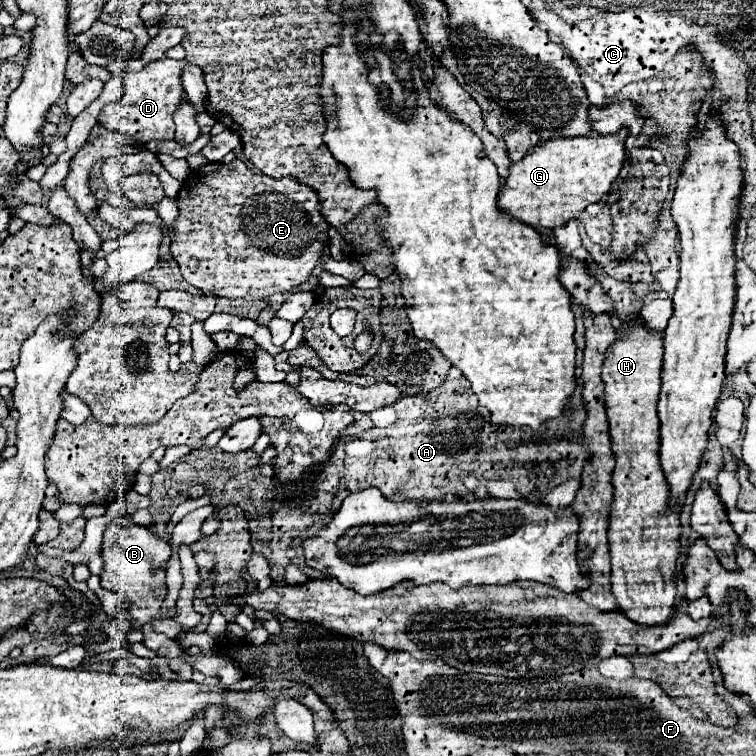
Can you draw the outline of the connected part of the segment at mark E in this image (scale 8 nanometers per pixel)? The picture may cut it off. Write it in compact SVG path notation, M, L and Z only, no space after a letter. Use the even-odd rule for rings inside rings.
M234 159L230 165L222 163L208 163L200 167L198 171L190 171L190 175L182 181L182 189L176 195L178 203L178 217L174 219L174 239L172 239L172 257L182 269L182 277L202 293L214 293L222 297L240 297L246 301L254 299L268 299L274 293L286 293L294 291L298 285L306 283L308 277L312 275L314 267L322 261L326 245L328 245L328 221L324 221L324 215L320 215L320 197L314 189L308 189L308 185L300 185L294 177L282 177L282 179L272 179L262 173L254 173L246 167L242 159Z

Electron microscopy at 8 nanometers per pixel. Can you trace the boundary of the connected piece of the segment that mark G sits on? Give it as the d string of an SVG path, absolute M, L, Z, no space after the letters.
M626 129L614 135L550 139L538 143L522 161L510 165L510 175L498 193L498 209L536 229L554 229L576 219L590 203L598 203L618 177L626 151Z

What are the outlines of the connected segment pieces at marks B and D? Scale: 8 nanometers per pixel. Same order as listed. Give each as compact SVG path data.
M118 517L108 525L108 529L104 531L102 555L104 555L104 569L100 575L102 587L116 591L128 601L138 601L142 599L142 595L146 595L146 591L166 583L166 571L162 565L170 557L168 541L150 533L142 525L132 523L130 517Z
M160 59L148 63L138 73L124 73L124 95L106 105L100 111L98 123L106 129L126 133L130 137L136 137L142 145L154 141L154 139L174 139L174 121L172 113L182 105L184 101L184 89L180 85L180 73L184 69L184 61L176 59Z

